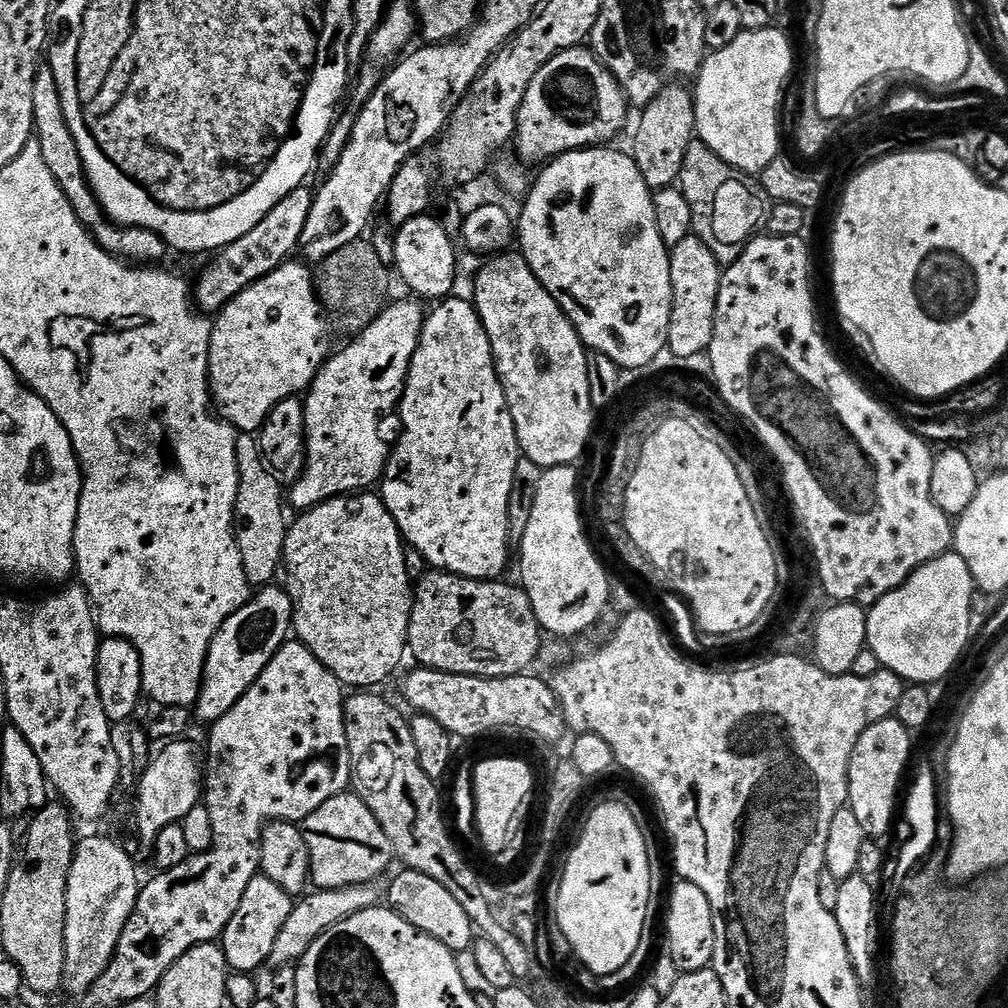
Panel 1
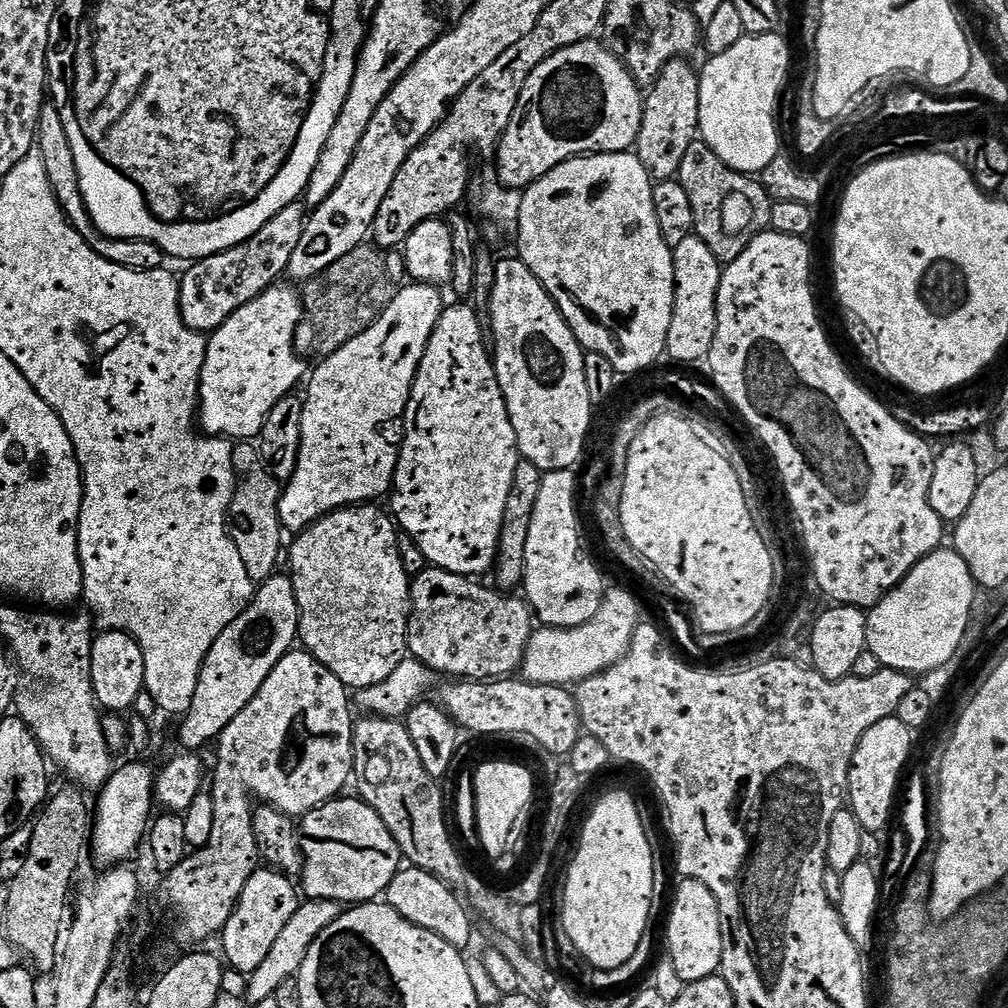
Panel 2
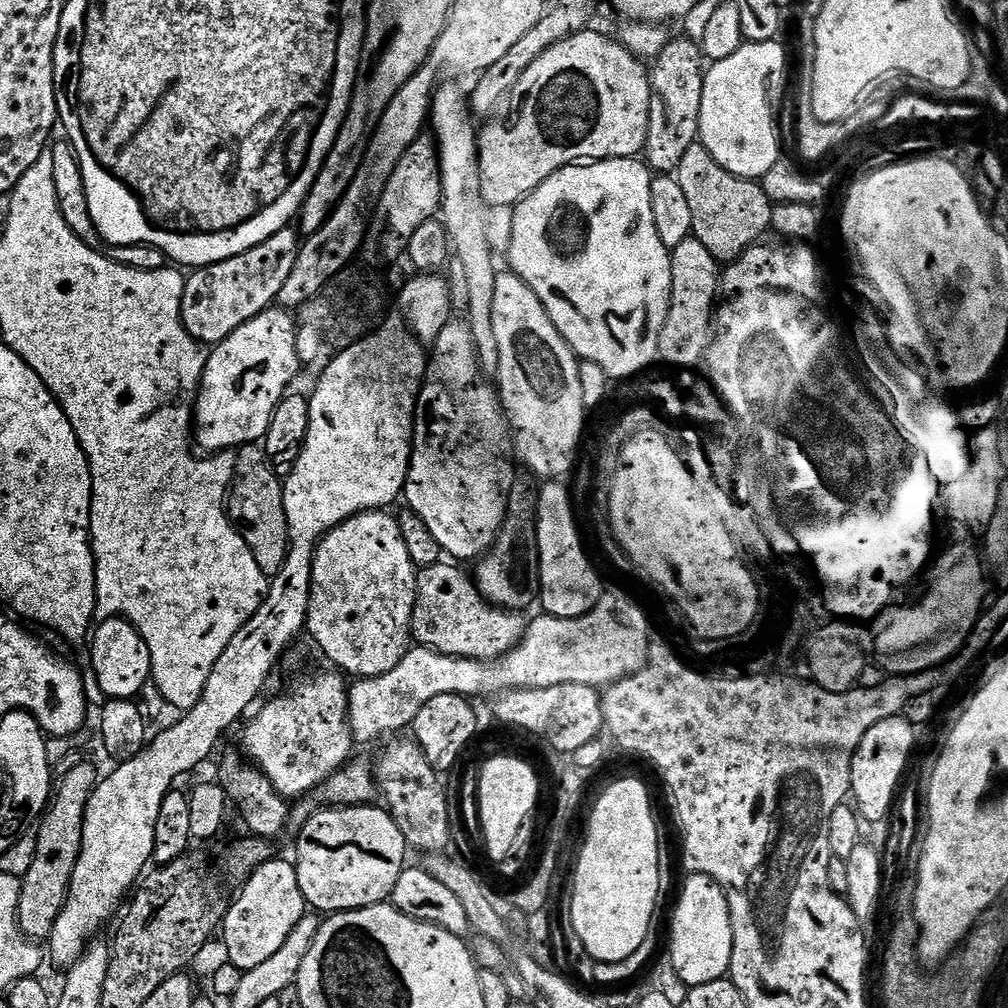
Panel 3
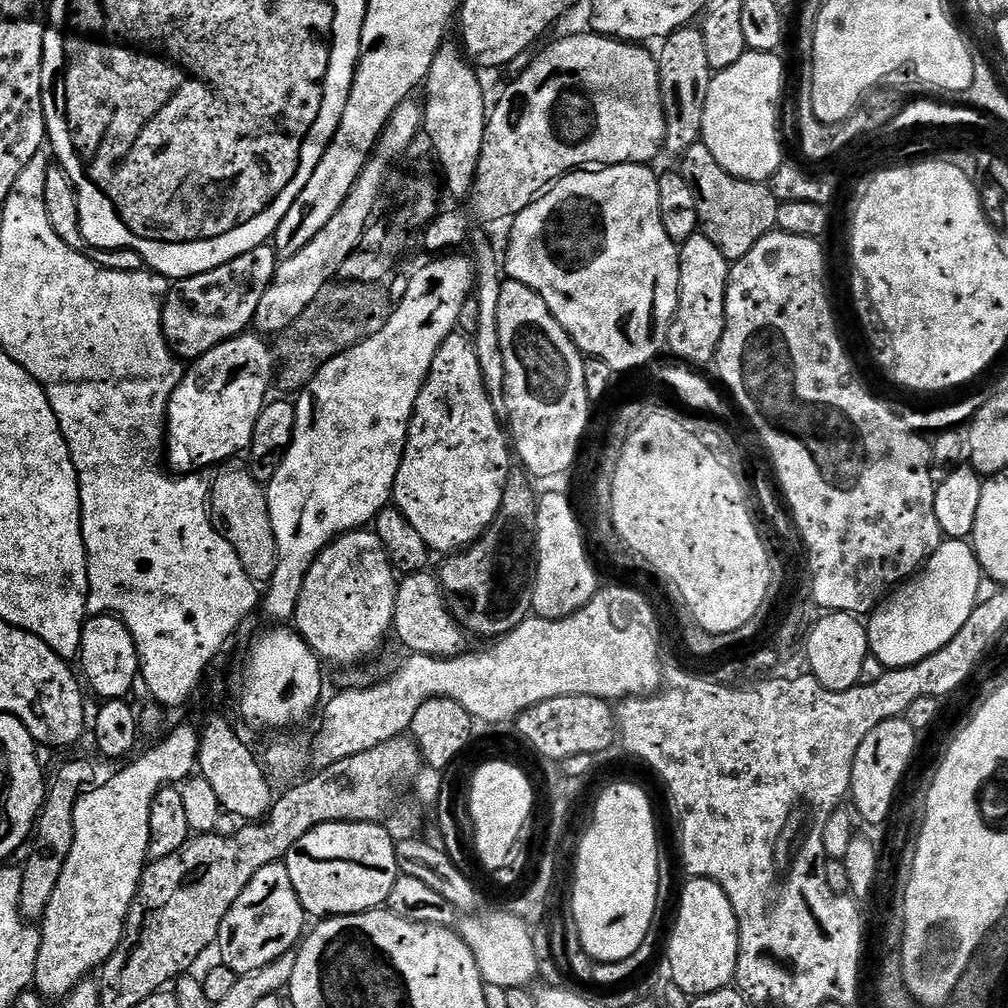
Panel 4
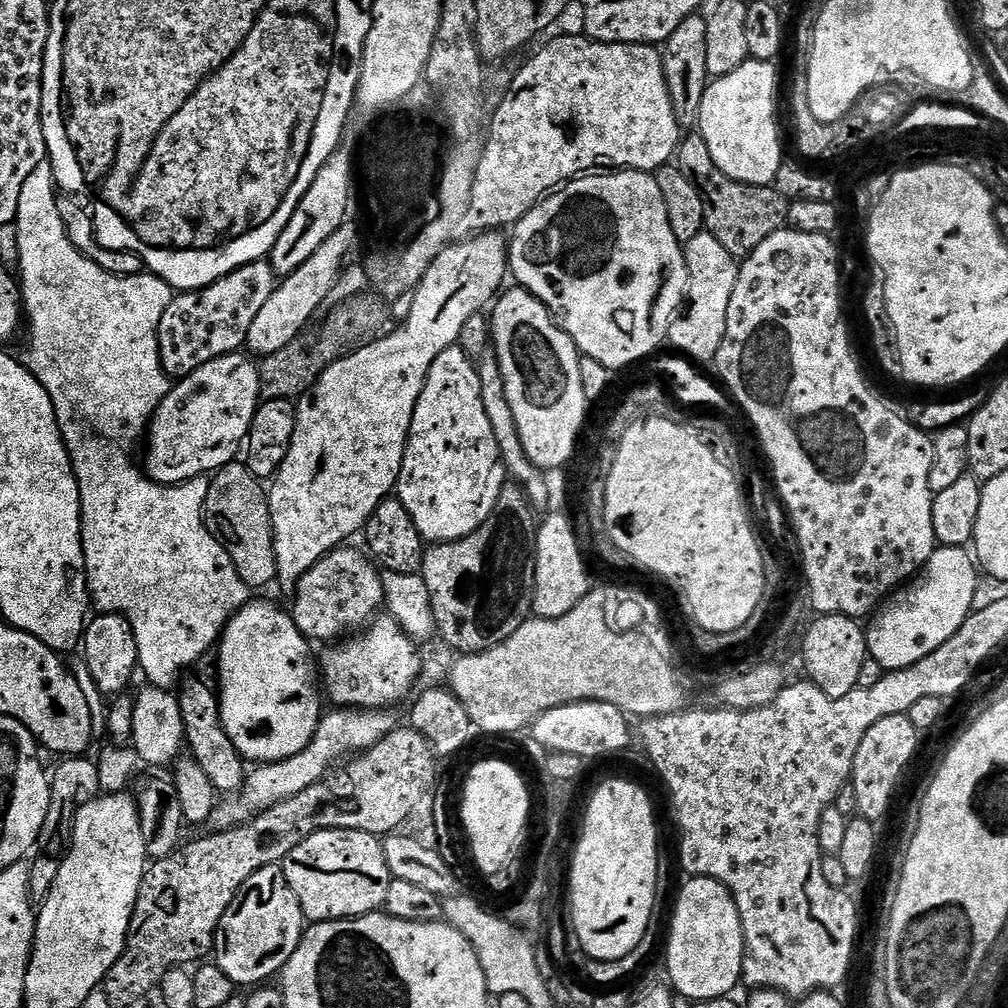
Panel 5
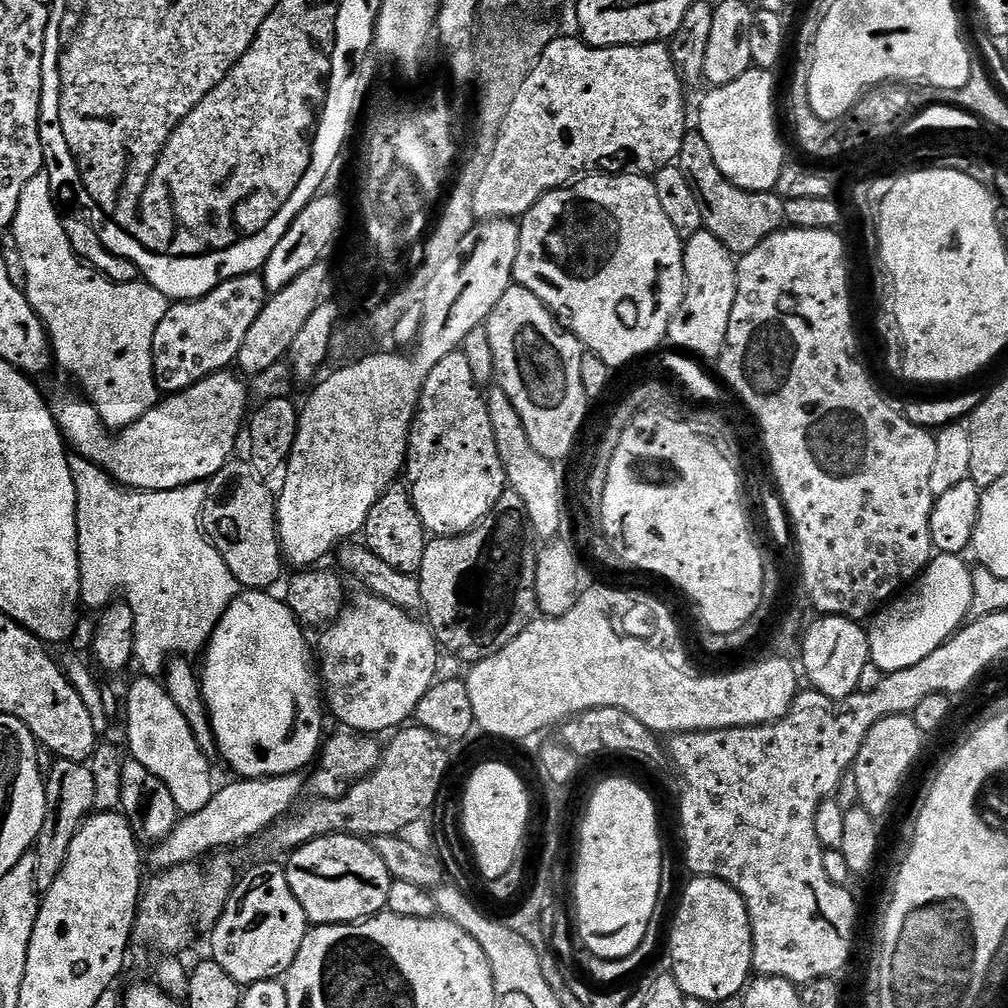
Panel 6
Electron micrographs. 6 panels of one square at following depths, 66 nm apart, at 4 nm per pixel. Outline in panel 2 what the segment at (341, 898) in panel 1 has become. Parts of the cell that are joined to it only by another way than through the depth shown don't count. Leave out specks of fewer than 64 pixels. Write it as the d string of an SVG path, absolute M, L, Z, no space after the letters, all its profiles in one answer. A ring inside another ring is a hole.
M329 900L303 901L300 908L294 910L290 922L286 922L285 928L278 934L278 938L274 942L273 948L270 949L270 954L266 954L262 966L258 966L258 970L254 970L248 976L247 1003L255 1006L258 1002L273 999L282 982L286 982L292 977L299 977L302 962L306 962L306 954L310 950L310 946L314 946L314 938L318 938L318 934L322 934L322 930L326 930L326 926L330 926L330 922L339 918L341 911L341 905Z

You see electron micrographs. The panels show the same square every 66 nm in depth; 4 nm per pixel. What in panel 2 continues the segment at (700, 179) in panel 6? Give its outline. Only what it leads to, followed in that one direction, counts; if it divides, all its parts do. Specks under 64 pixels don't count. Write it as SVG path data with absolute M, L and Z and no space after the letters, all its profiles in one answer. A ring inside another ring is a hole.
M697 138L690 142L682 157L678 179L694 210L695 235L706 242L717 260L725 265L734 262L734 258L738 258L738 254L750 246L752 239L769 227L774 201L763 183L726 166L726 162L722 162L722 158L718 158L718 154L714 154L704 140Z

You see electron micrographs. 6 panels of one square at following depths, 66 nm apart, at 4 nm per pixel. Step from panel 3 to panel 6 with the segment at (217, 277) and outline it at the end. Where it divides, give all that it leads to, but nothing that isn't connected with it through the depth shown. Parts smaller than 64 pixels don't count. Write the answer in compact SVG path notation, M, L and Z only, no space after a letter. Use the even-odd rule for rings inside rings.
M253 274L222 282L217 288L210 290L210 294L197 300L173 303L168 309L166 318L158 322L158 330L154 330L152 361L157 389L164 394L181 392L206 379L207 376L212 376L215 372L231 369L236 364L236 356L242 350L242 342L246 342L246 333L250 331L250 326L254 326L254 318L262 314L269 295L263 275Z

